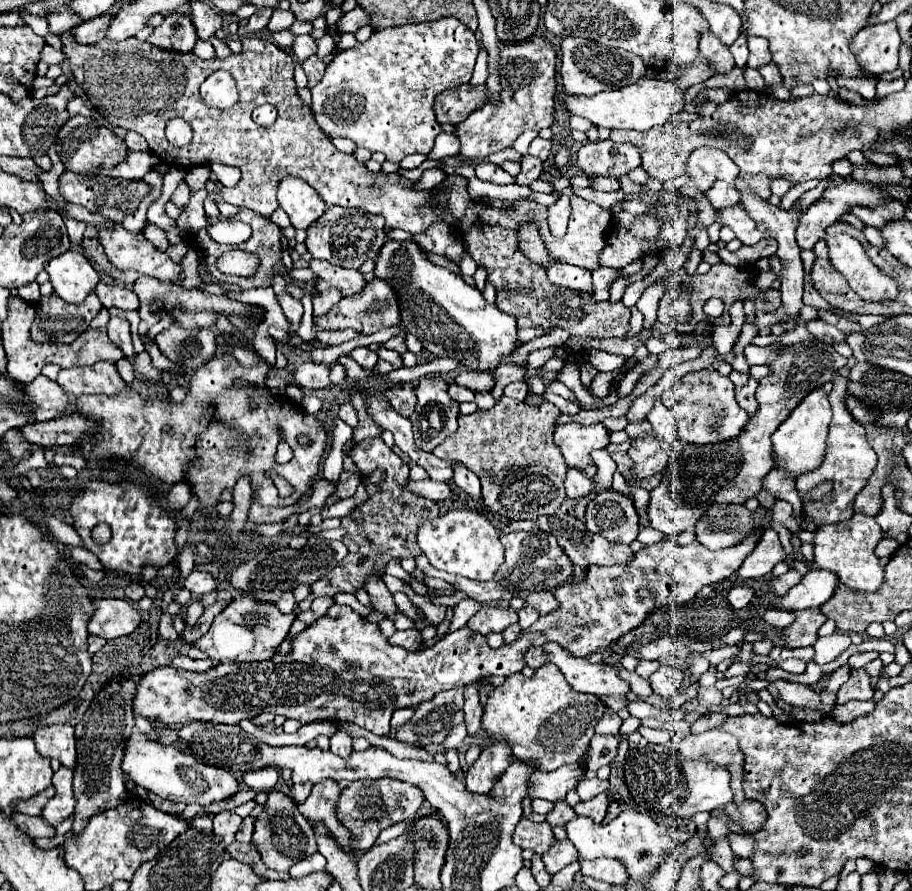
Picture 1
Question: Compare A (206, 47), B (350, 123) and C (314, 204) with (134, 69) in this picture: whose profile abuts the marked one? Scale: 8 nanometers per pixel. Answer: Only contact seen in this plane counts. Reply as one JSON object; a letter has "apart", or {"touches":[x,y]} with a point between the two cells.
{"A":{"touches":[203,58]},"B":{"touches":[317,123]},"C":{"touches":[307,184]}}

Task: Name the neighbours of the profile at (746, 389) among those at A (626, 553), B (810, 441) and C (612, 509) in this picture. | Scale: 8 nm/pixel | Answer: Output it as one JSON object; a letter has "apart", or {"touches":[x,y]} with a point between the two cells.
{"A":"apart","B":"apart","C":"apart"}

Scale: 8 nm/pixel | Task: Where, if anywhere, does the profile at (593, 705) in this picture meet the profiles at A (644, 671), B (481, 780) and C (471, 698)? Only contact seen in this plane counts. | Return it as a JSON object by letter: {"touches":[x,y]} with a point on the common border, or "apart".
{"A":"apart","B":{"touches":[508,743]},"C":{"touches":[482,718]}}

